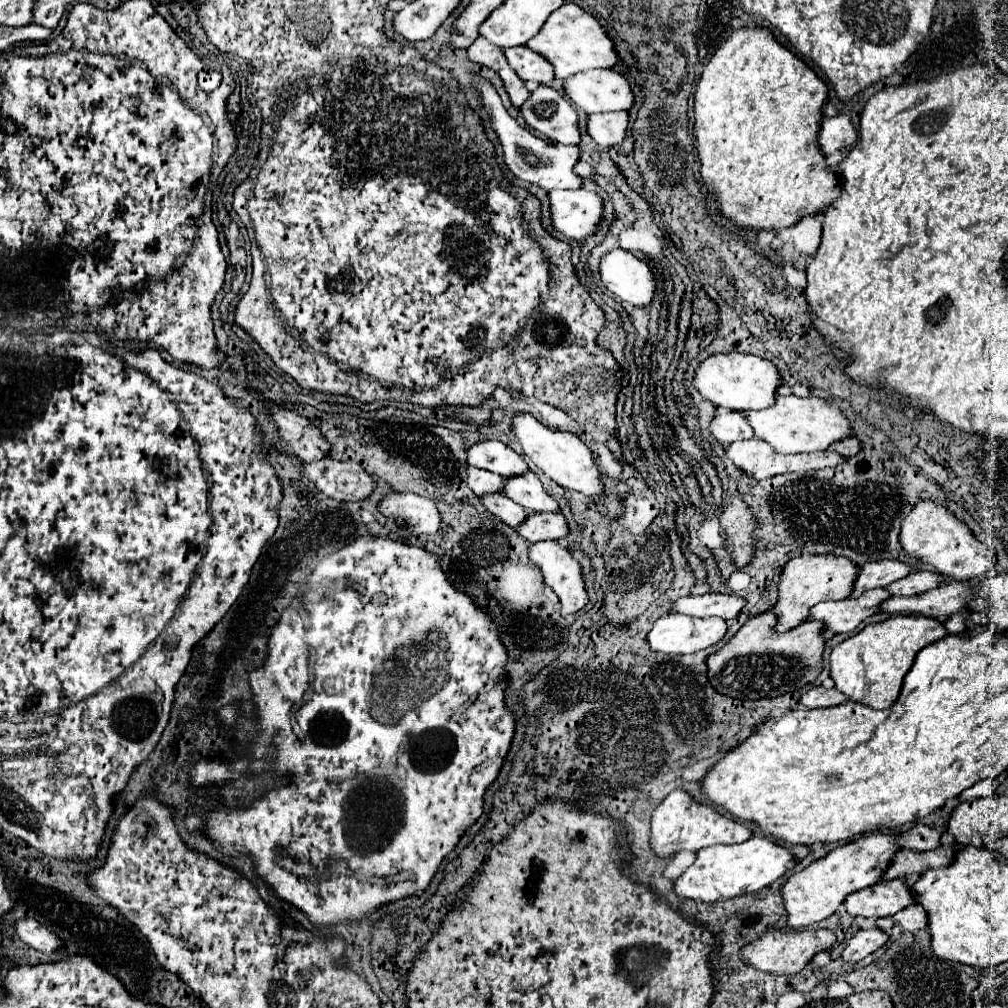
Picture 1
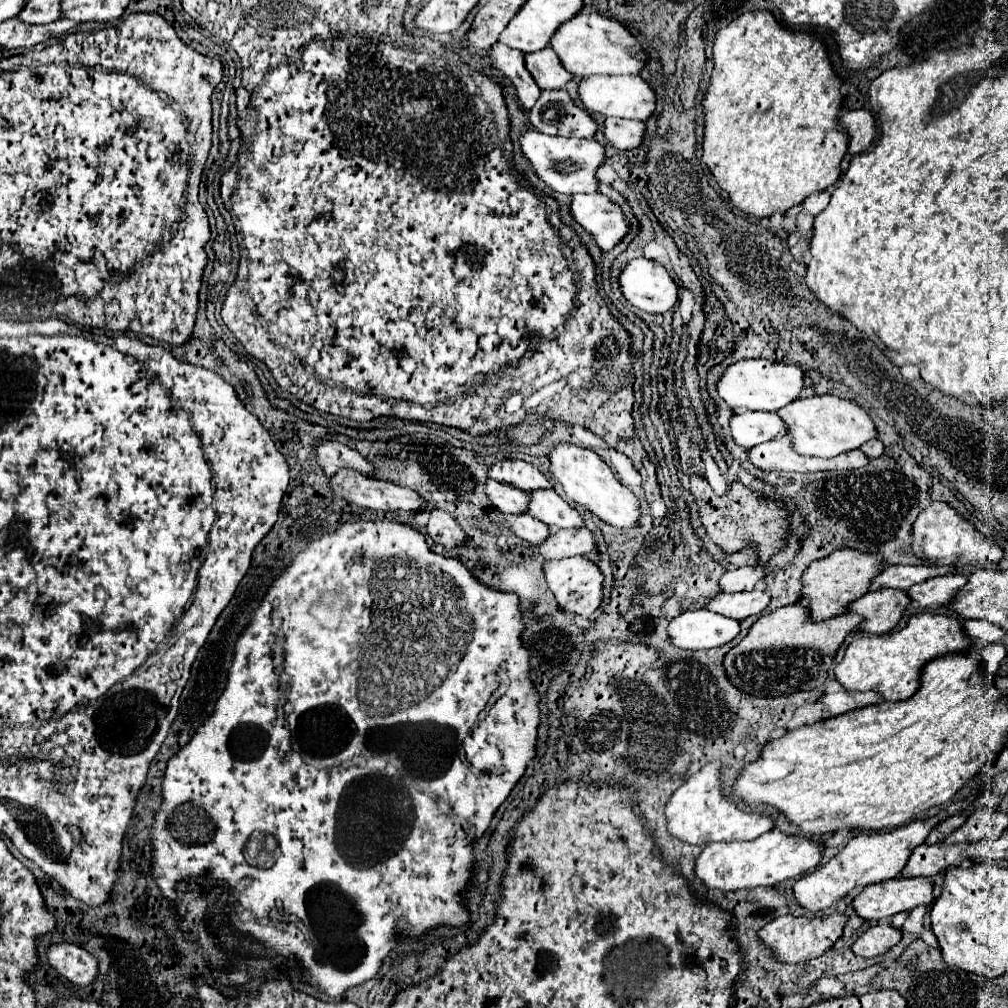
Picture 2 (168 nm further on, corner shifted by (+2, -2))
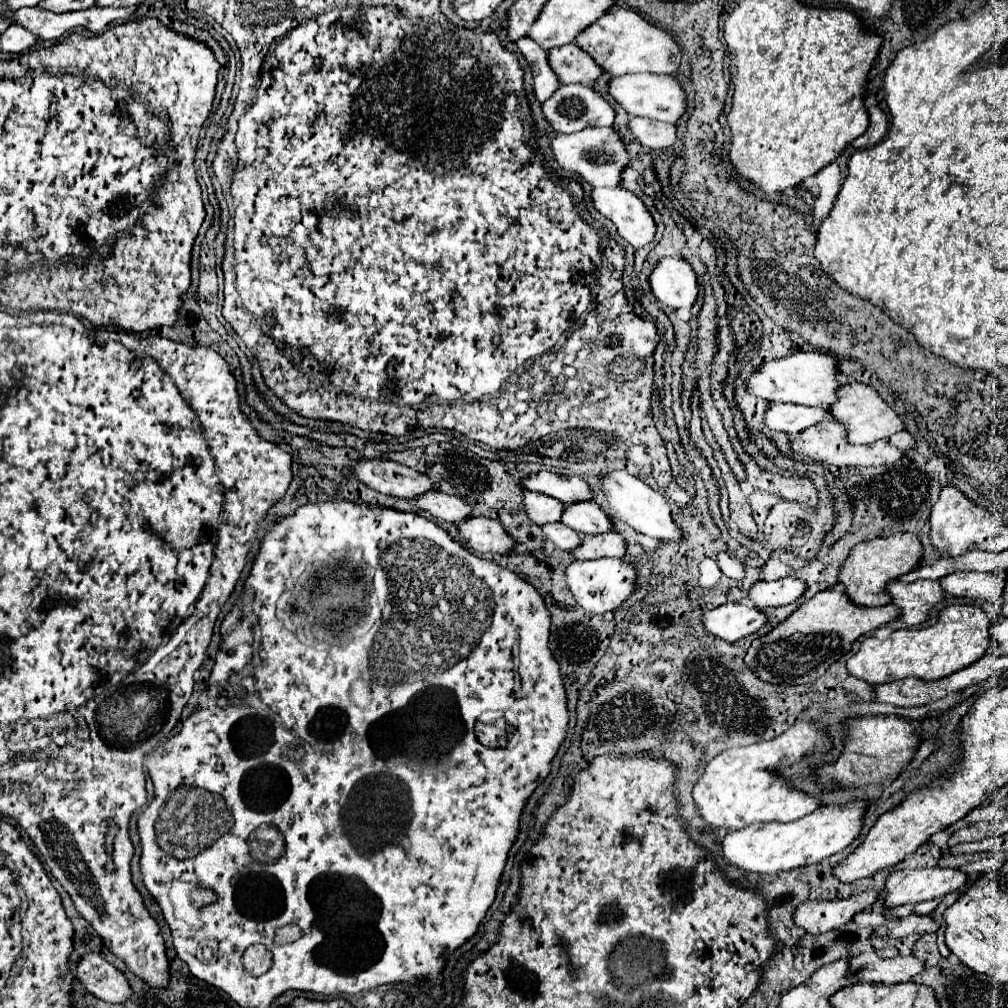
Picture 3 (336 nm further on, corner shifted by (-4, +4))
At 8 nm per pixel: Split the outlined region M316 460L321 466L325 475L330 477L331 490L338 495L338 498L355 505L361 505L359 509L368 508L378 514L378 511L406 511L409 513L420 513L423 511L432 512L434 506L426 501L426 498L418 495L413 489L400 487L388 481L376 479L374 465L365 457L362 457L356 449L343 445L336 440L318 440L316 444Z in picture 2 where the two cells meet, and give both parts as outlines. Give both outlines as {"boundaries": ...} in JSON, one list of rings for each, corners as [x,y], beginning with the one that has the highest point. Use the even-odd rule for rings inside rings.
{"boundaries":[[[[318,440],[316,444],[316,460],[327,477],[334,477],[338,472],[352,469],[360,476],[374,479],[374,465],[362,457],[356,449],[343,445],[336,440]]],[[[346,469],[338,472],[334,477],[330,478],[331,490],[338,495],[338,498],[355,505],[361,505],[359,509],[368,508],[378,514],[378,511],[391,511],[393,514],[396,511],[406,511],[409,513],[420,513],[423,511],[432,512],[434,506],[426,501],[426,498],[418,495],[413,489],[408,487],[400,487],[393,483],[381,479],[369,479],[365,476],[360,476],[359,473],[352,472],[352,469]]]]}

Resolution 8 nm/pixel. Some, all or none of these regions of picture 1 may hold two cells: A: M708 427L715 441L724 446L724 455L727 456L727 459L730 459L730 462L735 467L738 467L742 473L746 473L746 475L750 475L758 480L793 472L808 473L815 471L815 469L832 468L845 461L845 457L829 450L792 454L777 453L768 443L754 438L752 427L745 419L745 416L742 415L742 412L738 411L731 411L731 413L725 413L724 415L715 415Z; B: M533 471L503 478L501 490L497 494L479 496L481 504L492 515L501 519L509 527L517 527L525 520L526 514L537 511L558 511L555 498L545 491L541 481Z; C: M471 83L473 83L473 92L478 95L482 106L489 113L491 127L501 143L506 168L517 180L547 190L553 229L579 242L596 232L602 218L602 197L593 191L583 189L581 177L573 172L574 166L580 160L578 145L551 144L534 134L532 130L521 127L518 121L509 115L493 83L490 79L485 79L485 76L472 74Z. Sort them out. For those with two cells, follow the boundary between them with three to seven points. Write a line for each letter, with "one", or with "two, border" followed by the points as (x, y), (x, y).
A: two, border (753, 438), (735, 440), (724, 446)
B: two, border (498, 492), (522, 505), (529, 512)
C: two, border (581, 188), (553, 188), (547, 190)

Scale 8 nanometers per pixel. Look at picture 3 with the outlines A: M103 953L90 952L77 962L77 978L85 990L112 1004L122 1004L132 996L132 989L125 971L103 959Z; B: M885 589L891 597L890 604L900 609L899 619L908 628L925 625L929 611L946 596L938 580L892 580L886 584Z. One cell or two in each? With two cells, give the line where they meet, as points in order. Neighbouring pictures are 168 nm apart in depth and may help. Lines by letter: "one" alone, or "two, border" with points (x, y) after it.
A: one
B: one

